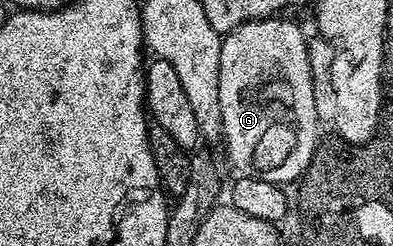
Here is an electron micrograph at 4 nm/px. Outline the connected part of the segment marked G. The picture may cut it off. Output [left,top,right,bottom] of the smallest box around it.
[220,16,320,184]

